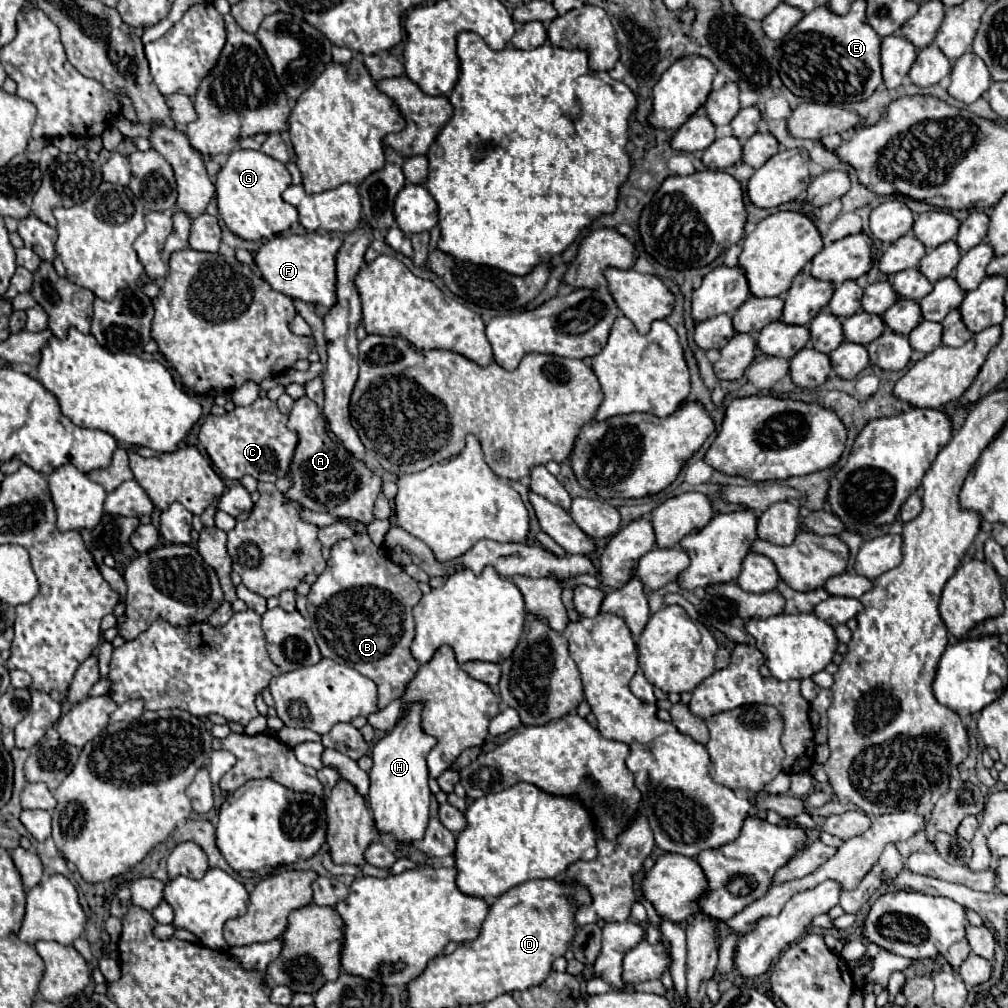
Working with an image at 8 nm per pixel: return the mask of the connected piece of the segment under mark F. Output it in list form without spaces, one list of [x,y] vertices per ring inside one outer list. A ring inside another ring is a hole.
[[[307,232],[303,236],[299,234],[281,233],[279,236],[273,236],[271,240],[267,240],[265,244],[261,244],[255,252],[255,266],[259,268],[261,272],[261,278],[277,292],[289,296],[289,298],[299,298],[303,302],[311,302],[311,304],[317,304],[317,306],[323,306],[323,308],[331,308],[335,302],[337,302],[337,296],[335,296],[335,254],[337,250],[341,248],[341,240],[333,240],[329,236],[323,236],[323,234],[317,234],[315,232]]]

